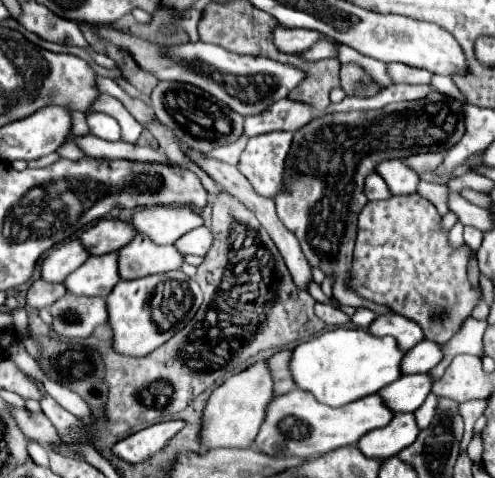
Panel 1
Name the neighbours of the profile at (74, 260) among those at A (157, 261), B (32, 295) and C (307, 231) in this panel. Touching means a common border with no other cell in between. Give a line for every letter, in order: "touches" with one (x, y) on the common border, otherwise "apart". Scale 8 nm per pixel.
A: apart
B: touches (50, 282)
C: apart

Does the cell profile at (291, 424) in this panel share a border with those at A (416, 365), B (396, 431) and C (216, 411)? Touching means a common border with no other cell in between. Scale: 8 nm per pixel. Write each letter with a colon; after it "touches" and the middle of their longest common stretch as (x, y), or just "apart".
A: apart
B: touches (374, 429)
C: touches (262, 421)

